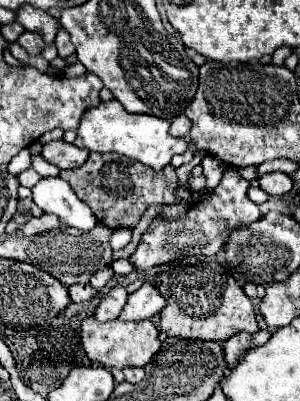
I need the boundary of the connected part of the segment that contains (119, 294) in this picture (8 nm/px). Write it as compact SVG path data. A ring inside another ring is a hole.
M114 286L114 288L110 288L108 294L102 296L102 302L100 302L100 306L96 308L94 318L100 320L100 322L106 322L106 320L114 320L114 318L118 318L120 308L122 308L126 296L128 296L128 292L126 292L124 286Z

